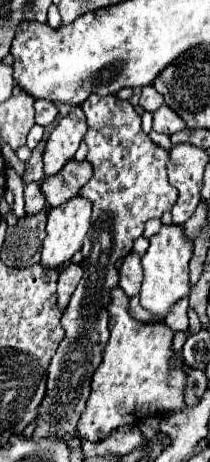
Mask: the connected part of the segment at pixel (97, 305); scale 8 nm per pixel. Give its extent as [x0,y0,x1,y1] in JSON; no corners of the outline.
[34,95,176,441]

